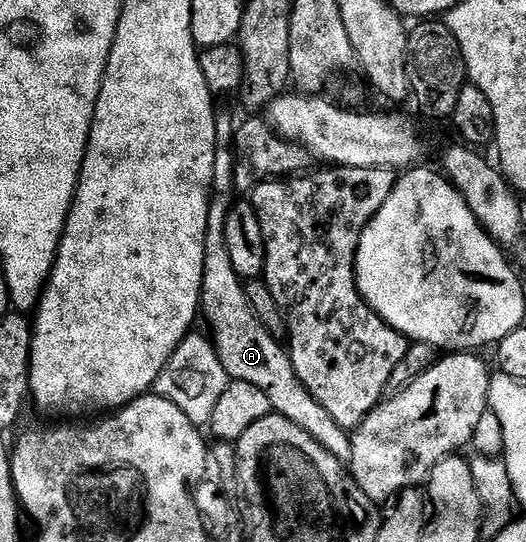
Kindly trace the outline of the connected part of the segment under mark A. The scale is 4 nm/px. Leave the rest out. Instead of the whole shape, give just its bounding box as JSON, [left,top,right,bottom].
[200,114,353,463]

